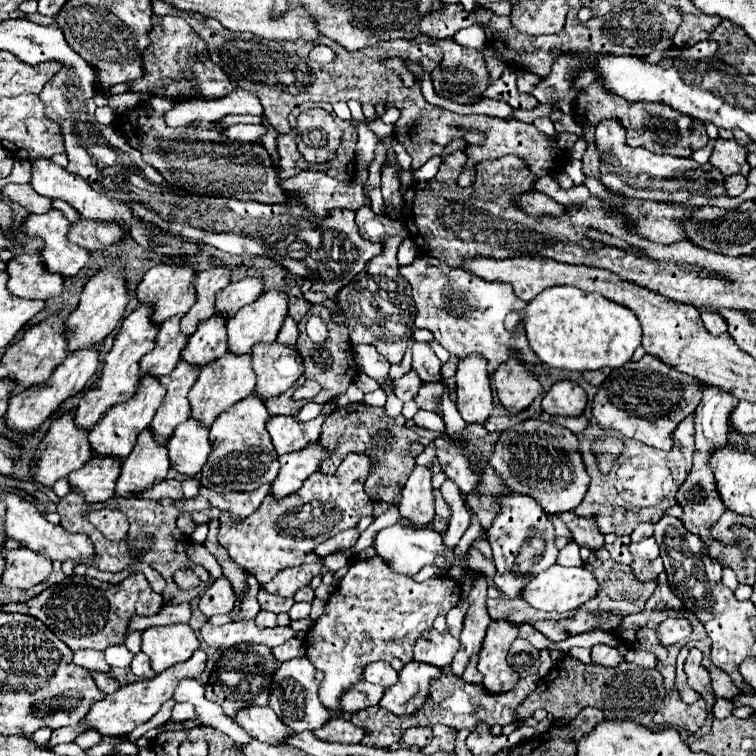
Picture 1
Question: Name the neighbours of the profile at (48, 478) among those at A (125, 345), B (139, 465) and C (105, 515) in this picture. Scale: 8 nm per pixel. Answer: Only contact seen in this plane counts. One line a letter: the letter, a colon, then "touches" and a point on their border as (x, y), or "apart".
A: touches (77, 425)
B: apart
C: apart

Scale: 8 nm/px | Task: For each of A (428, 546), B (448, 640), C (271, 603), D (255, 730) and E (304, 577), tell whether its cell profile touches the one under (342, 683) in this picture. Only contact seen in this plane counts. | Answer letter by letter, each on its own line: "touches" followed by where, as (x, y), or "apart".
A: touches (390, 566)
B: touches (415, 641)
C: apart
D: apart
E: apart

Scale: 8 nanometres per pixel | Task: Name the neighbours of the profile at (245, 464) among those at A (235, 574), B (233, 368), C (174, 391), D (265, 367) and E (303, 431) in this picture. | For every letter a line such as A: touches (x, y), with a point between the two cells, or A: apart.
A: apart
B: touches (229, 407)
C: apart
D: touches (258, 398)
E: touches (271, 438)

